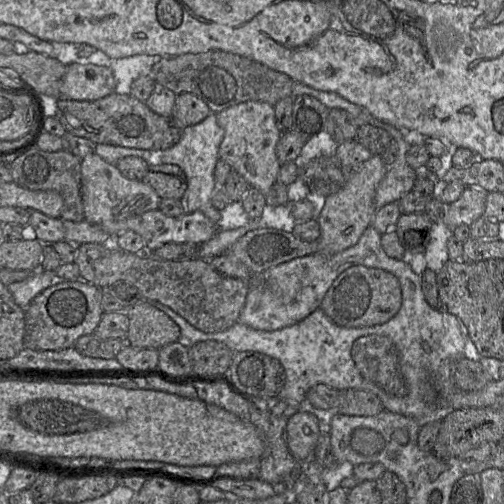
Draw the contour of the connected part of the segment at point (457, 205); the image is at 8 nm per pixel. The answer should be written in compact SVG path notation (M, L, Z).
M466 187L458 200L448 205L443 223L451 229L465 224L470 226L484 214L488 191L478 187Z

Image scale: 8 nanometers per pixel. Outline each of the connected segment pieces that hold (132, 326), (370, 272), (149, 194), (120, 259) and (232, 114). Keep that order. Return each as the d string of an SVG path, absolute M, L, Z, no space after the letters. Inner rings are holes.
M145 301L125 311L129 319L127 343L134 348L161 347L179 341L180 327L165 312Z
M356 265L338 275L326 292L320 309L336 325L357 328L379 325L396 315L402 304L398 279L385 270Z
M94 152L81 159L81 197L85 220L92 225L101 225L157 210L161 201L150 185L142 180L125 178L115 165L109 164Z
M85 243L77 246L74 263L79 268L81 279L87 283L102 288L111 287L118 281L129 282L140 291L143 297L170 307L197 329L206 333L216 333L229 329L239 321L250 286L247 280L222 275L211 267L208 260L161 260L124 251L112 244Z
M261 101L243 102L216 113L216 118L218 125L224 130L224 138L219 148L219 159L227 162L252 188L266 195L277 182L281 167L276 156L276 146L283 131L277 124L274 106Z

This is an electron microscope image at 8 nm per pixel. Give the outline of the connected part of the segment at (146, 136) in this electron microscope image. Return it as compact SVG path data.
M116 92L93 101L59 97L54 117L67 133L87 138L96 144L111 144L150 151L173 147L179 142L183 130L171 117L164 117L153 112L144 102L130 94Z

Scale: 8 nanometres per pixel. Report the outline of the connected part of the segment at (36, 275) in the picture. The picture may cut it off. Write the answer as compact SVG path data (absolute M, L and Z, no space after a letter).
M37 270L21 281L12 282L7 285L15 302L24 310L31 301L46 288L61 283L64 280L58 277L55 271Z

